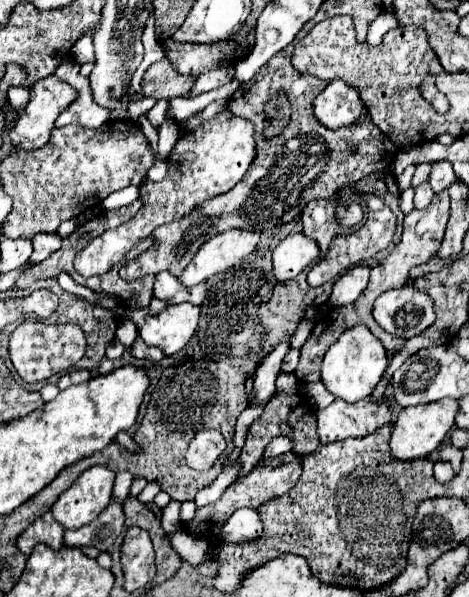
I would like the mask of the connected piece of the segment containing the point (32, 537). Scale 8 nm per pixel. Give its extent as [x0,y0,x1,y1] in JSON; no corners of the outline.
[18,513,64,555]

